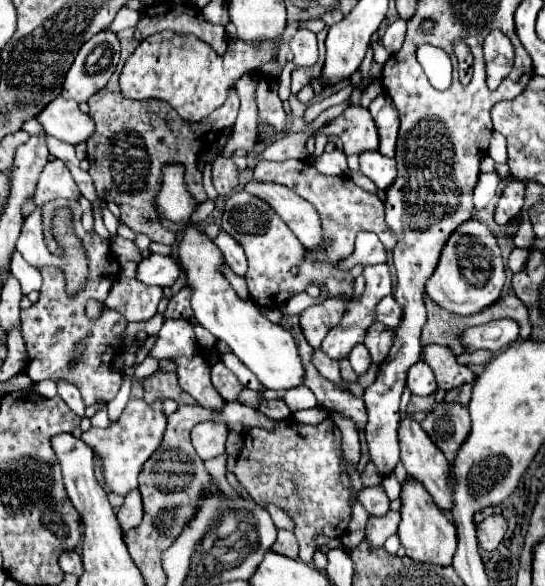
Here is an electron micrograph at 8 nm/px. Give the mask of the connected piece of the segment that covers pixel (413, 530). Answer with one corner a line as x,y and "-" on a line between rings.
412,480
406,482
402,488
402,520
398,526
400,544
406,550
406,556
418,562
428,562
436,566
452,566
452,556
456,552
458,536
456,526
448,520
448,516
432,502
432,498
426,494
424,486
420,482

